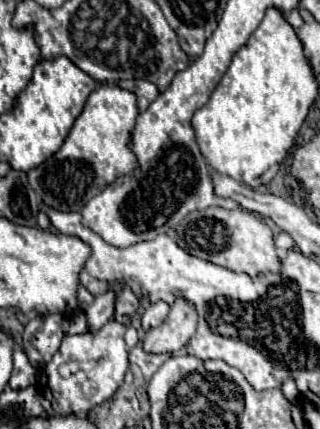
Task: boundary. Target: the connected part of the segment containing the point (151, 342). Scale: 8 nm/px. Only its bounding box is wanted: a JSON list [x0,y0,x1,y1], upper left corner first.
[142,297,198,353]

